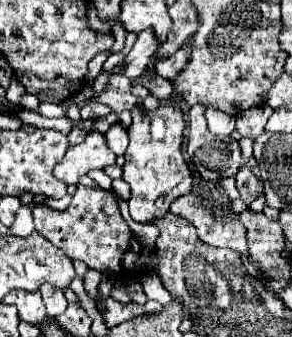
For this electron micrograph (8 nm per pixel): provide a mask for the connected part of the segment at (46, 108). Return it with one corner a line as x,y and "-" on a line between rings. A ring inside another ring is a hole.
40,102
37,108
37,112
47,118
66,118
70,120
65,112
62,112
60,104
54,104
51,102

